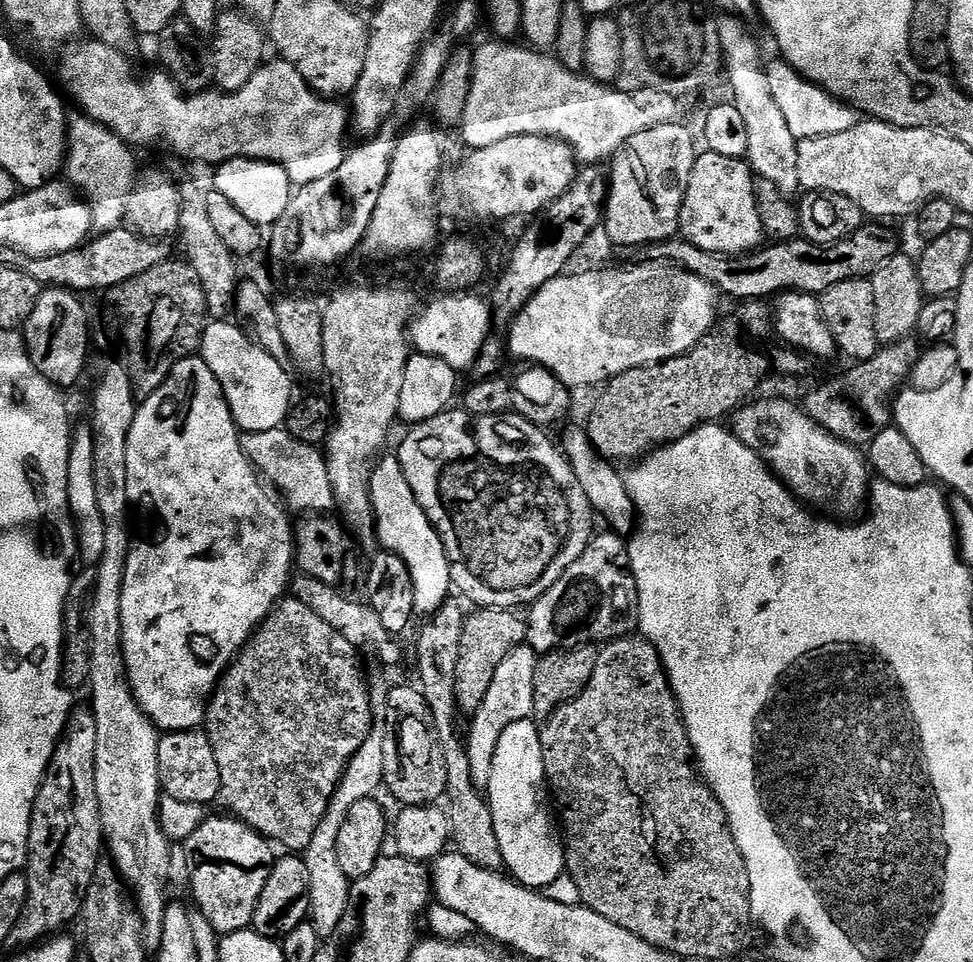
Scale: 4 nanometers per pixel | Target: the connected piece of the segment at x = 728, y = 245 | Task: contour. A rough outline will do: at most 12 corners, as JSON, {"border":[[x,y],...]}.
{"border":[[701,151],[683,239],[742,256],[765,243],[748,160]]}

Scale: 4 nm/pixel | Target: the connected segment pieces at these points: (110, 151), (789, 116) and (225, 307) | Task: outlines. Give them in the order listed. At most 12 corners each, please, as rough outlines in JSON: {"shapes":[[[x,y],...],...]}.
{"shapes":[[[84,114],[66,176],[88,188],[97,229],[119,228],[138,172],[133,149]],[[769,63],[773,97],[797,141],[843,134],[859,108]],[[196,184],[179,185],[183,259],[207,315],[234,308],[238,257],[222,242]]]}

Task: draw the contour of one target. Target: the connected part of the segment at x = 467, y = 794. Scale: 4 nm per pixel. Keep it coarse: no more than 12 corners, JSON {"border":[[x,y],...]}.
{"border":[[443,741],[455,851],[504,868],[492,808],[468,749]]}

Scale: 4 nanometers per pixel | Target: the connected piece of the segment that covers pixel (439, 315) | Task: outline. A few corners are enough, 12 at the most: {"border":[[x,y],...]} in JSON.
{"border":[[444,294],[410,336],[419,355],[454,369],[480,359],[489,301]]}

